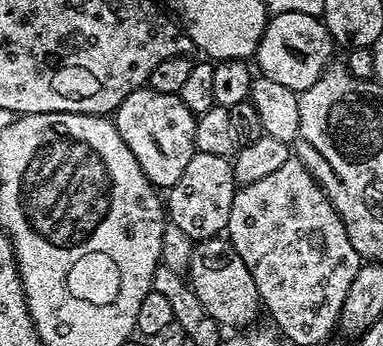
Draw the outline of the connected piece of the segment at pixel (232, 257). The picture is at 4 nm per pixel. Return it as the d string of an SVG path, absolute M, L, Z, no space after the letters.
M223 236L211 237L193 244L186 277L194 295L198 297L198 302L202 303L205 311L221 327L251 326L259 318L256 316L262 313L258 287L254 287L254 275L246 271L246 263L242 263L242 255L238 255L238 251L234 251L232 244Z

